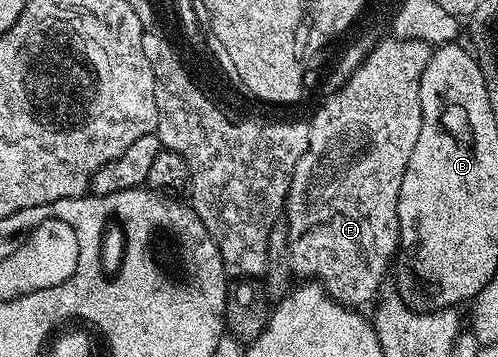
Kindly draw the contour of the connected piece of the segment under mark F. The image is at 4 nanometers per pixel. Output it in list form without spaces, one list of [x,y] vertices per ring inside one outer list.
[[[387,37],[378,43],[374,51],[364,60],[347,83],[334,95],[325,99],[322,107],[314,114],[314,119],[309,119],[310,143],[300,156],[290,181],[290,191],[286,197],[284,221],[288,227],[288,252],[290,253],[290,272],[295,279],[313,280],[322,286],[341,306],[362,308],[365,302],[373,303],[383,289],[382,277],[387,277],[398,248],[398,201],[400,200],[400,180],[404,180],[404,168],[408,164],[408,156],[412,156],[412,148],[416,148],[416,140],[420,140],[420,76],[428,64],[431,47],[416,38]]]

